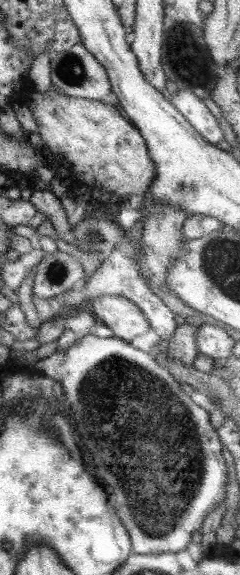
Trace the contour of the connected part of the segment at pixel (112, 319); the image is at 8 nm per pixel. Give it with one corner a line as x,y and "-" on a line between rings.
101,295
91,299
93,315
115,338
130,343
148,331
148,321
139,308
119,295

